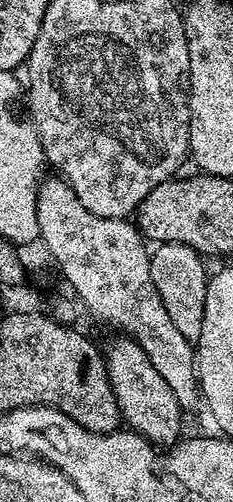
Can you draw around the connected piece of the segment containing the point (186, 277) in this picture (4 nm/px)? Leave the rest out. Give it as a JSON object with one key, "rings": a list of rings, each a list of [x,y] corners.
{"rings":[[[166,241],[152,250],[149,262],[151,279],[155,283],[163,307],[167,309],[168,318],[171,323],[175,323],[175,331],[179,331],[179,335],[183,335],[189,342],[195,343],[199,339],[199,331],[203,331],[203,303],[207,295],[206,262],[202,254],[196,253],[190,245]]]}

